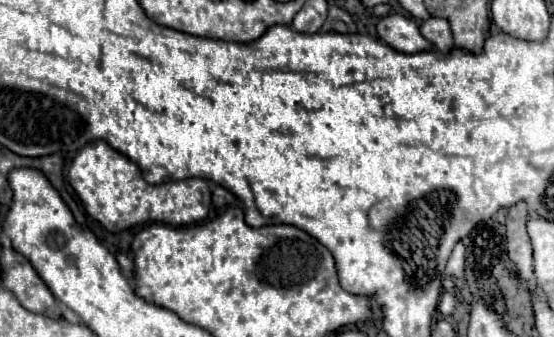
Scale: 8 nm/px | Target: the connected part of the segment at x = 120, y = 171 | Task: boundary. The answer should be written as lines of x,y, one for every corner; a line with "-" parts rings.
105,141
87,143
69,167
69,185
79,195
85,211
107,231
119,231
149,219
169,225
191,225
203,221
211,207
211,189
205,179
183,179
161,185
147,185
139,167
111,149

